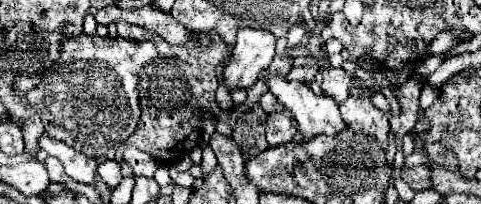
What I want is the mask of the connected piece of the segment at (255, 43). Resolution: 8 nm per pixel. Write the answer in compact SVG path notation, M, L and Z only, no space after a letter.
M244 28L238 32L238 40L232 48L232 56L224 66L226 90L248 90L258 80L258 74L266 70L276 54L276 38L270 32Z

